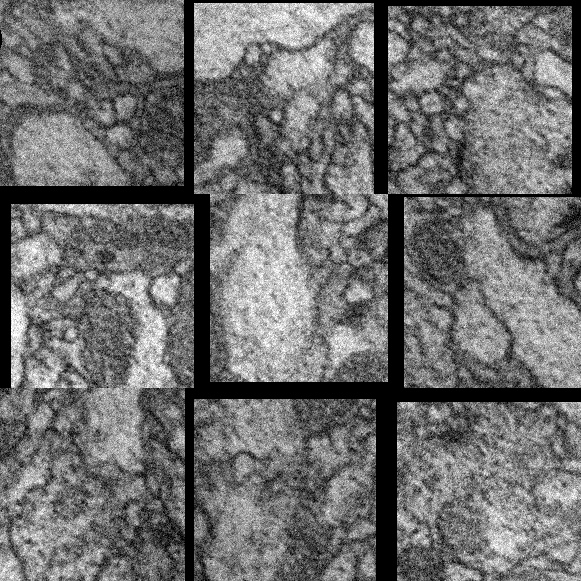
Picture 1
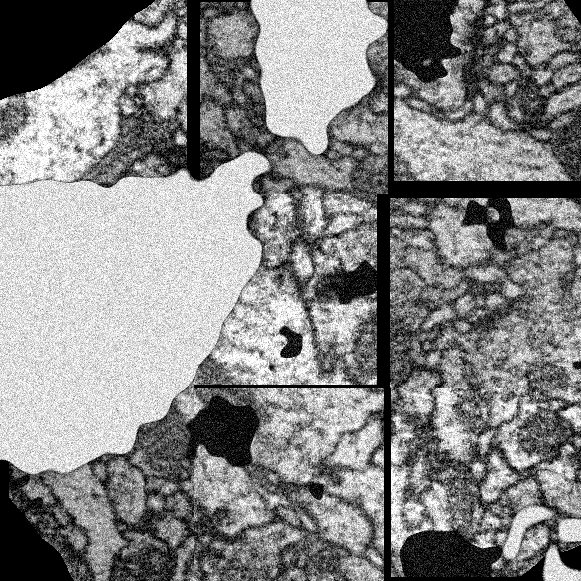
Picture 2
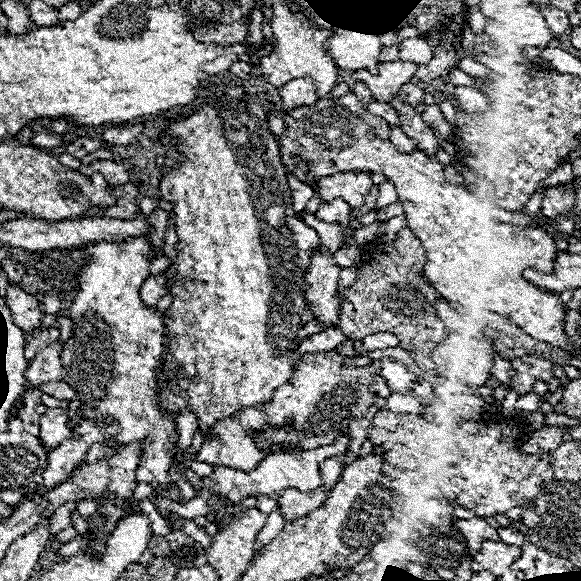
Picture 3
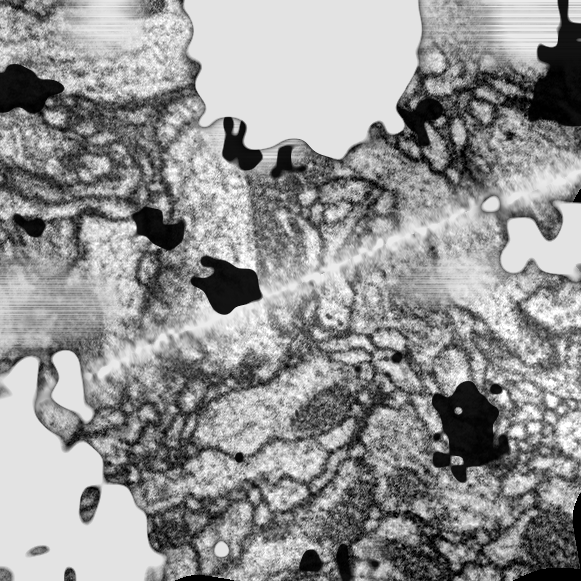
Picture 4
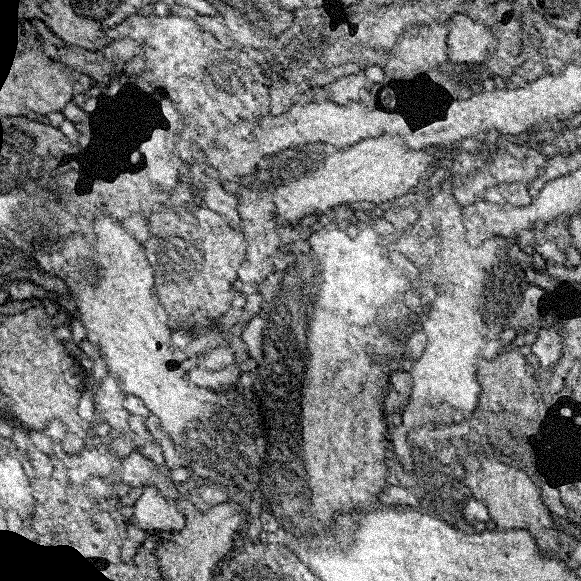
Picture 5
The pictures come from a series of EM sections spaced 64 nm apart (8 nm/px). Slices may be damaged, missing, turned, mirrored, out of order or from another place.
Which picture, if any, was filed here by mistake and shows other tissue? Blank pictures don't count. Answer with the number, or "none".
none

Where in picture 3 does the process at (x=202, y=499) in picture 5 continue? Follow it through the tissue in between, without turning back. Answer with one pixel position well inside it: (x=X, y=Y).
(x=299, y=92)

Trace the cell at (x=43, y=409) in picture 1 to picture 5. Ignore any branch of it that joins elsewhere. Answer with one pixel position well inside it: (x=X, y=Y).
(x=552, y=254)

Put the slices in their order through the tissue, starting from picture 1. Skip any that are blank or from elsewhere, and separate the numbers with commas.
1, 2, 3, 4, 5

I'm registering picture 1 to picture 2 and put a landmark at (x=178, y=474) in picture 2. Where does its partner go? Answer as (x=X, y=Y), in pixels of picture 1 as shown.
(x=96, y=382)

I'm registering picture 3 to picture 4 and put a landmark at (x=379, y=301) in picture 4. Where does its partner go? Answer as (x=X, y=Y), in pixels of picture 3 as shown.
(x=370, y=306)

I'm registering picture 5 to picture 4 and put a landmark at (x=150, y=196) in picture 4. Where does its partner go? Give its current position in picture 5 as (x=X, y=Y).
(x=400, y=413)

